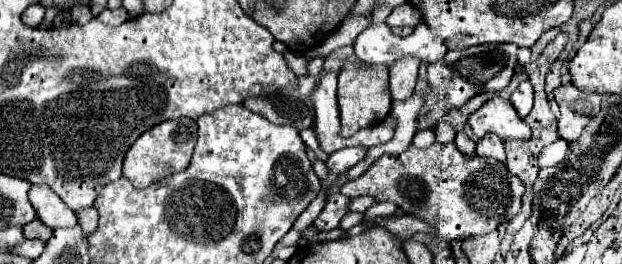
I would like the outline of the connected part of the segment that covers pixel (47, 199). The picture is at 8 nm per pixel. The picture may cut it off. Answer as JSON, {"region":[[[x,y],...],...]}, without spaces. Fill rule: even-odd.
{"region":[[[33,184],[29,190],[29,200],[37,212],[37,218],[49,228],[61,226],[75,226],[77,218],[73,210],[47,186],[47,184]]]}

